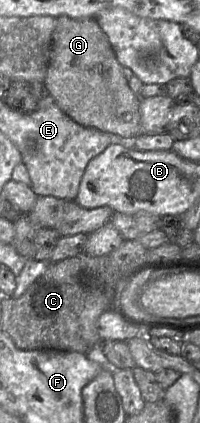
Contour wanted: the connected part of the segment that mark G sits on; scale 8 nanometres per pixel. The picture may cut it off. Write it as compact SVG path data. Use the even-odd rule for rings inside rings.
M56 17L49 66L43 83L60 110L80 126L121 137L141 135L140 97L130 89L124 67L117 60L106 34L94 18Z

